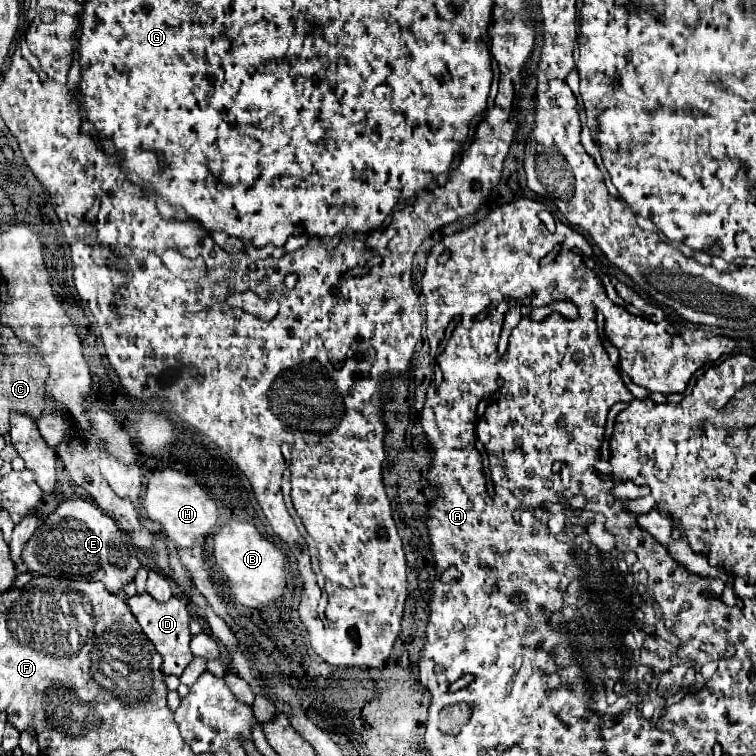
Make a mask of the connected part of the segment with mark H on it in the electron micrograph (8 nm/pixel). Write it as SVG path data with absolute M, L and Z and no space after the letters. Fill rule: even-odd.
M161 469L151 473L145 493L141 497L141 505L145 509L147 519L159 523L167 539L173 541L177 547L193 547L193 543L211 533L217 523L215 501L209 499L207 493L189 475L179 473L175 469Z

